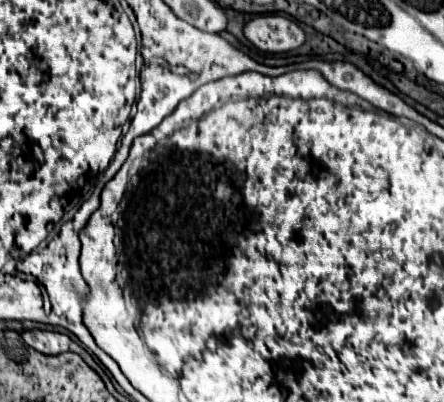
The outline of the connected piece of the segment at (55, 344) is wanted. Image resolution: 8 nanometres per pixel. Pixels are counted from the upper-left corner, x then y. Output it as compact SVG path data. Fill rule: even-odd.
M30 329L22 333L22 339L34 347L40 353L46 355L58 355L64 351L76 351L76 353L84 353L84 347L78 345L76 341L72 341L68 335L58 333L58 331L42 331L42 329Z

